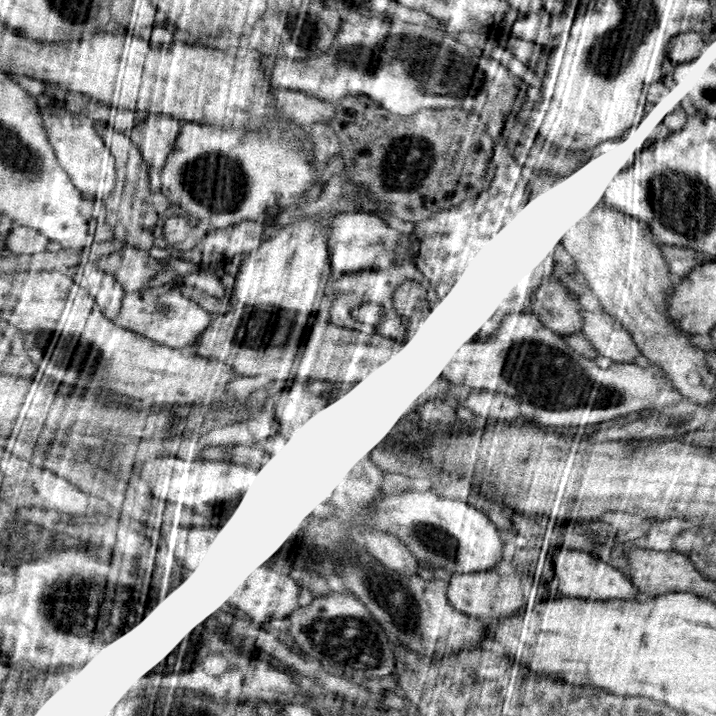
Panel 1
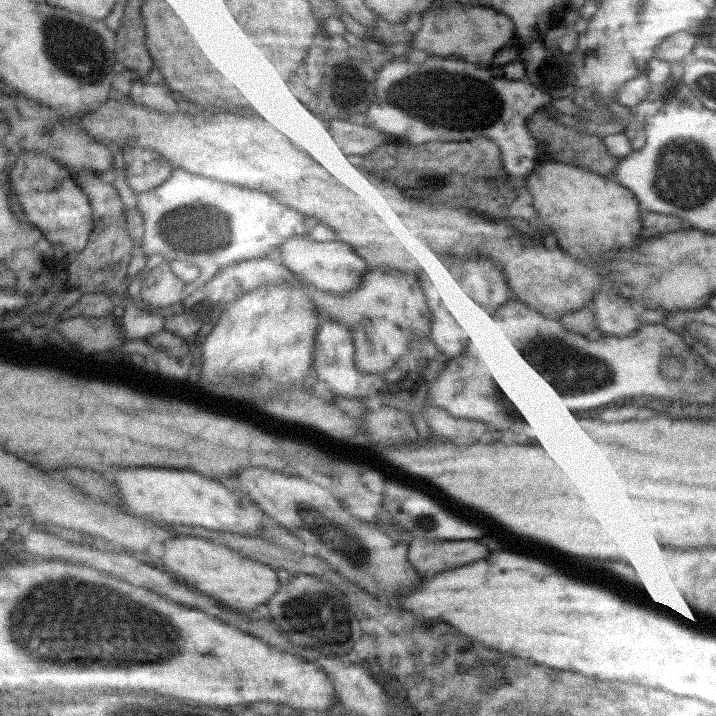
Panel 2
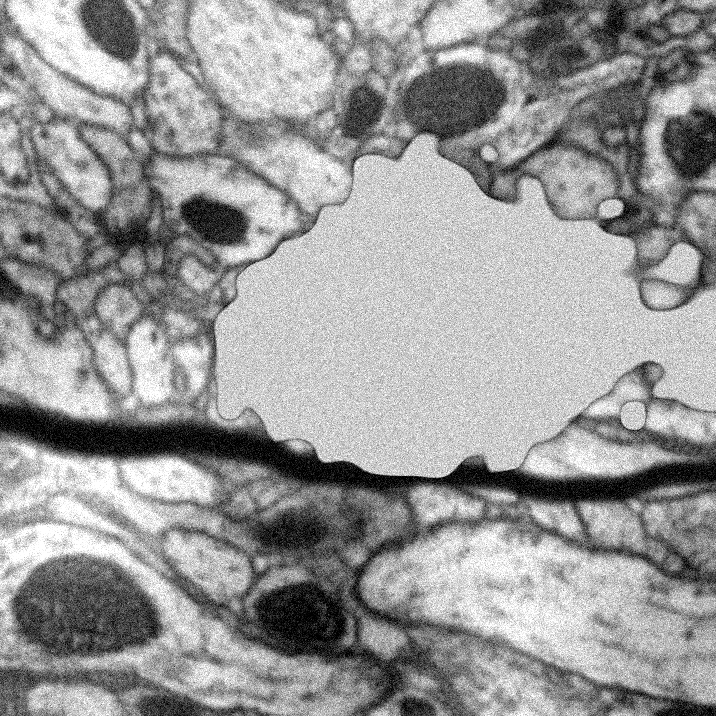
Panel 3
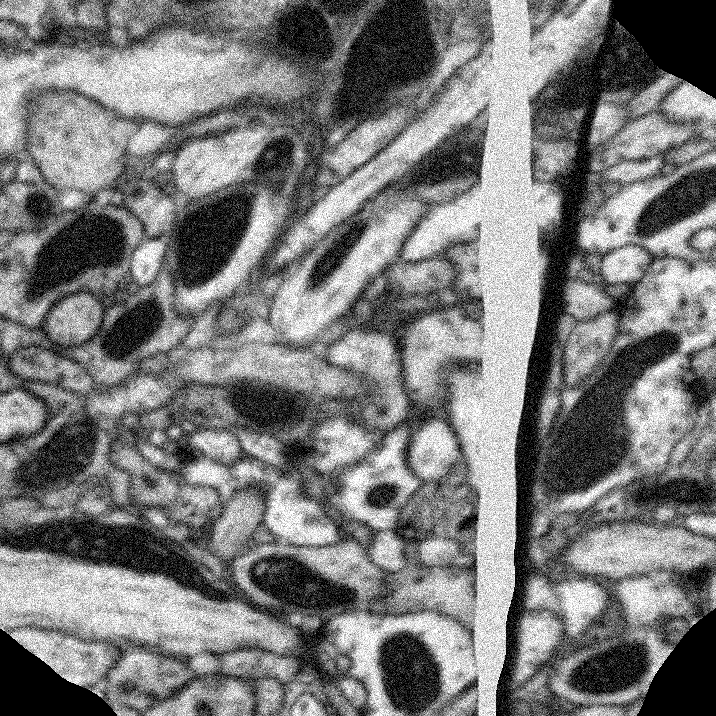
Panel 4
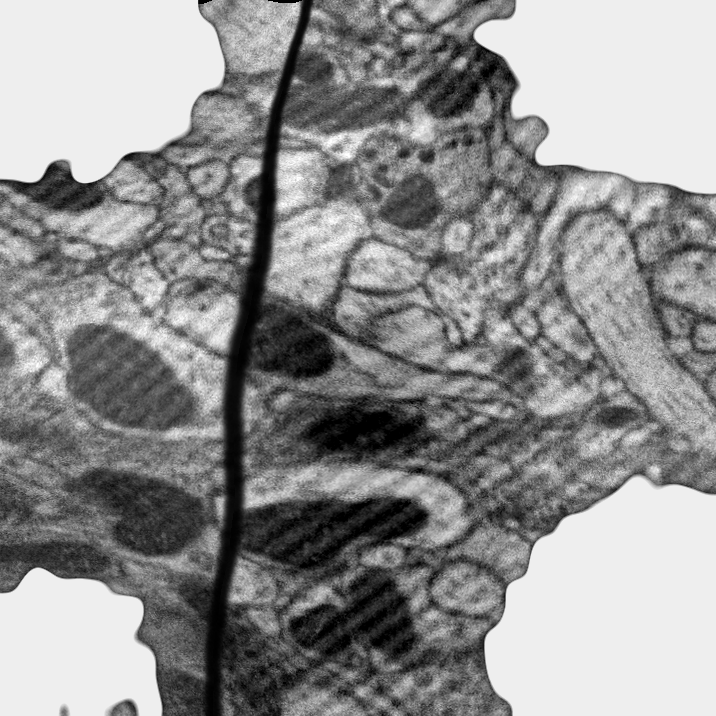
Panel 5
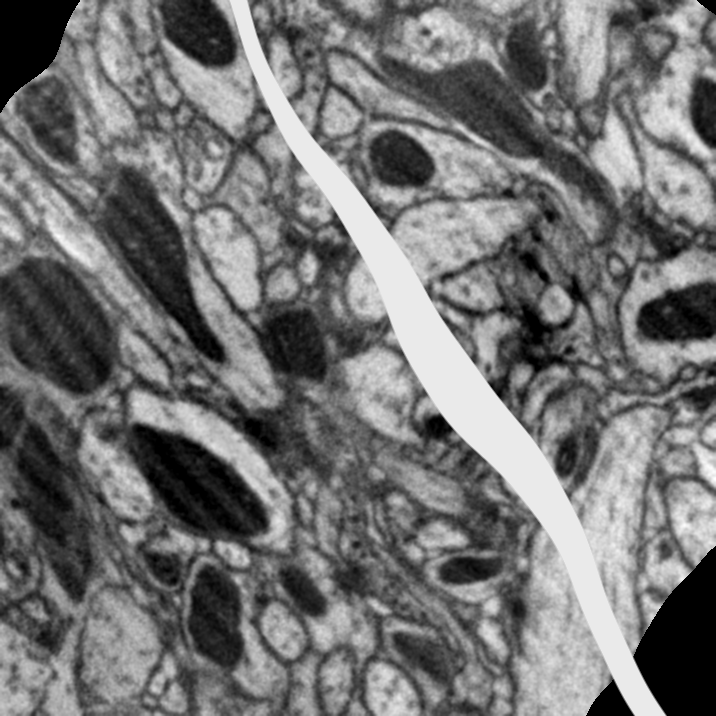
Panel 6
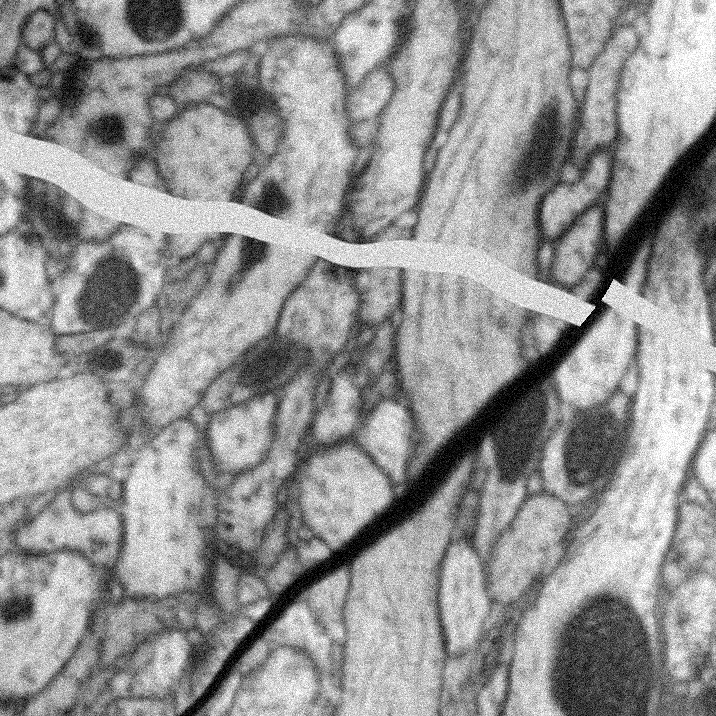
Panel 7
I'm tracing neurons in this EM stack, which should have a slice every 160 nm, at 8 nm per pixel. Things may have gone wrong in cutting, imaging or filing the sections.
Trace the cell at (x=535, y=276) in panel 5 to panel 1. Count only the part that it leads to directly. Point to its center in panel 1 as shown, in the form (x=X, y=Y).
(x=692, y=192)

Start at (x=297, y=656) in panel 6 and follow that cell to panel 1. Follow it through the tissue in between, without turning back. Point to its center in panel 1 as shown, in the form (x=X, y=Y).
(x=490, y=596)

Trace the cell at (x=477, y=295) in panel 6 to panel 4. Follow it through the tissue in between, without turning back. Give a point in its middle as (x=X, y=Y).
(x=431, y=455)

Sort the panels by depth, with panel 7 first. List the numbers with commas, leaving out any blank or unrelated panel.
7, 3, 2, 1, 5, 6, 4

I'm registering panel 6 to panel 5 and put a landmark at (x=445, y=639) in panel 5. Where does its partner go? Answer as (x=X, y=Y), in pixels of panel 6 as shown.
(x=244, y=643)

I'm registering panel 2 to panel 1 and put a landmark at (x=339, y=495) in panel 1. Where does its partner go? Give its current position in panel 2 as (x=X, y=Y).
(x=310, y=472)

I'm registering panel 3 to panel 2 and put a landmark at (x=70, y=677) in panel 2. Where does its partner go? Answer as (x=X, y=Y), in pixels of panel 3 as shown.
(x=85, y=650)

